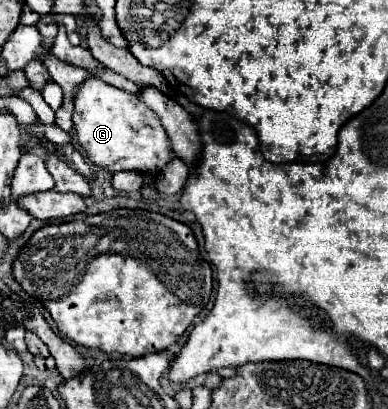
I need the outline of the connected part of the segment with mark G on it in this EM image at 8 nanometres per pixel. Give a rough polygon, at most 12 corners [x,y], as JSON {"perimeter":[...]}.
{"perimeter":[[85,80],[77,140],[97,168],[159,176],[173,160],[139,96]]}

